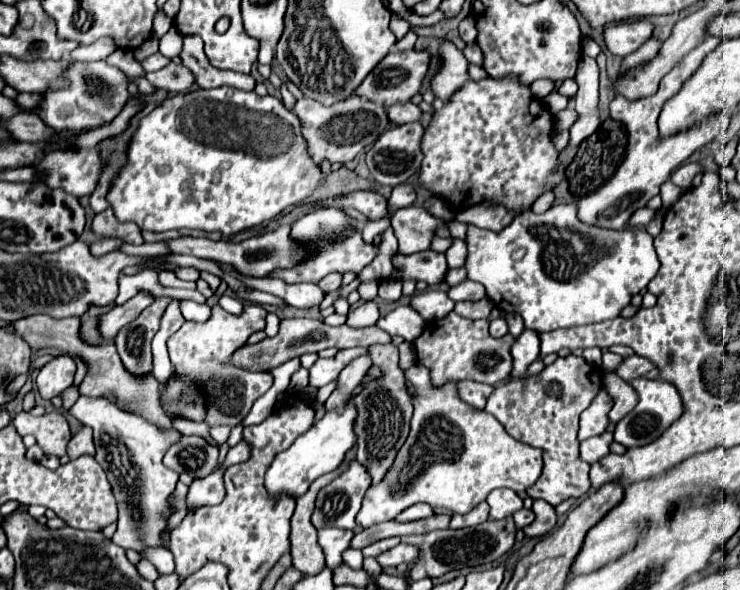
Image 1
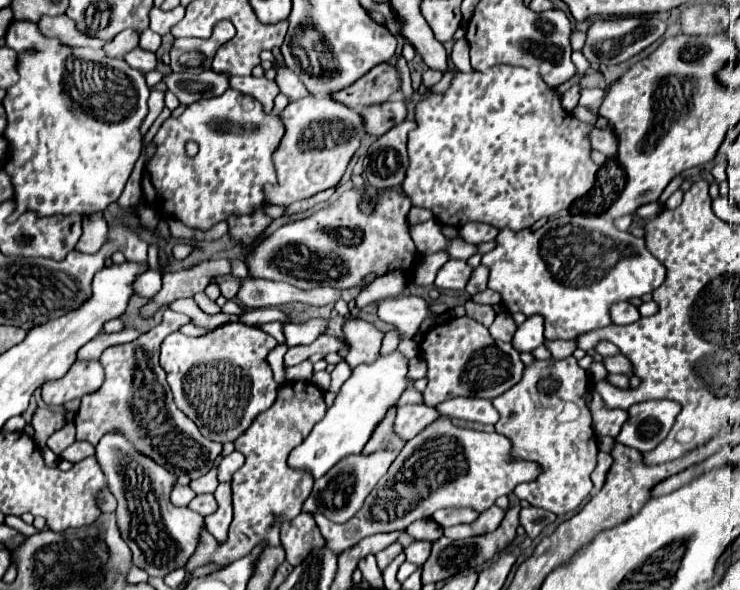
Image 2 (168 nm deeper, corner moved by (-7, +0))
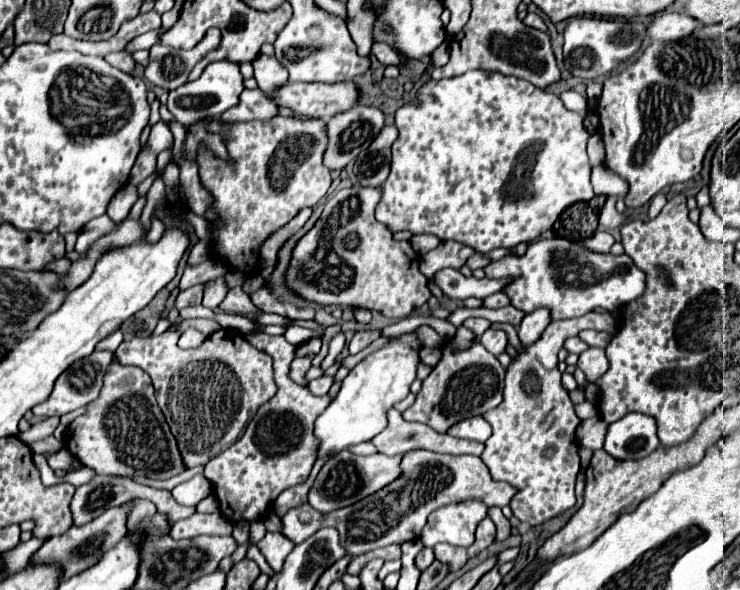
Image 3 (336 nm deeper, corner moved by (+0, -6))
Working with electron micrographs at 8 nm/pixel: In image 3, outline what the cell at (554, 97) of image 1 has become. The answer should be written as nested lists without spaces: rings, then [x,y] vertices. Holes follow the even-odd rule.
[[[563,91],[561,93],[561,99],[563,99],[563,103],[565,103],[565,107],[569,111],[575,111],[575,113],[581,113],[583,115],[585,109],[587,109],[587,99],[583,95],[575,93],[575,91]]]

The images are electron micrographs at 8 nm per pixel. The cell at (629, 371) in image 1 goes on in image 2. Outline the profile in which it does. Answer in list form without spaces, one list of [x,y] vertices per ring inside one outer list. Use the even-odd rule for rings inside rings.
[[[624,355],[606,357],[606,359],[604,359],[604,367],[608,369],[608,373],[624,373],[624,375],[632,375],[632,363],[630,363]]]

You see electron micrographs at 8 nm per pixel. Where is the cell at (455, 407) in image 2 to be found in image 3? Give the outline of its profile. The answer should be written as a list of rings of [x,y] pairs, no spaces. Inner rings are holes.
[[[471,417],[465,419],[449,429],[451,437],[459,439],[473,439],[473,441],[485,441],[491,435],[491,427],[483,417]]]

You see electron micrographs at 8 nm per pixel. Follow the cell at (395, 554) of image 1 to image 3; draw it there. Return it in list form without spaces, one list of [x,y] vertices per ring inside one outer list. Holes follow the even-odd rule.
[[[423,549],[417,557],[415,557],[415,563],[417,563],[417,567],[423,571],[423,569],[427,569],[431,563],[435,561],[435,553],[433,553],[433,549]]]

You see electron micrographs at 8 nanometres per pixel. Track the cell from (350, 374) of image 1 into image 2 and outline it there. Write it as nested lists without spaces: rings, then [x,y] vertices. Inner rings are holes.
[[[364,319],[344,321],[344,337],[350,343],[350,353],[346,355],[346,363],[354,369],[360,363],[372,363],[378,357],[380,343],[384,333],[378,331],[372,323]]]

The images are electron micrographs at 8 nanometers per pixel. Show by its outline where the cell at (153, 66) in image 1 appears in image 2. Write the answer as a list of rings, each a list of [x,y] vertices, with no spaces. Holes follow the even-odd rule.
[[[140,47],[132,49],[130,53],[126,53],[126,55],[124,55],[124,61],[126,61],[132,69],[138,69],[138,71],[142,71],[142,73],[154,71],[156,65],[158,65],[158,57],[156,57],[156,53],[152,53],[152,51],[144,51],[144,49],[140,49]]]

